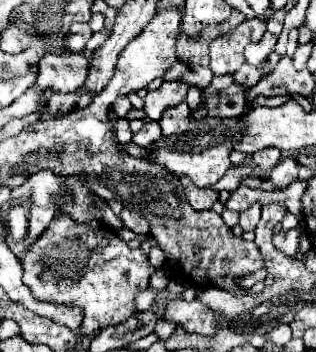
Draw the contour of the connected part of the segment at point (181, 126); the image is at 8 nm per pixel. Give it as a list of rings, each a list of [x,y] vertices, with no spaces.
[[[180,103],[176,107],[172,107],[170,111],[164,113],[164,119],[158,121],[162,127],[162,135],[170,137],[170,135],[182,135],[188,129],[190,123],[190,109],[188,103]]]

